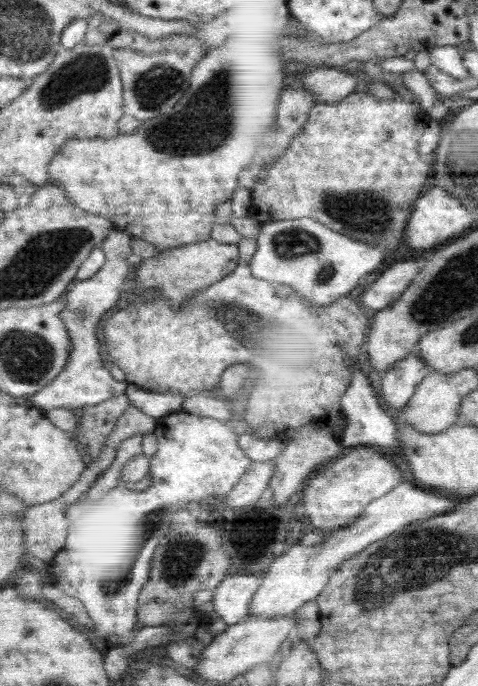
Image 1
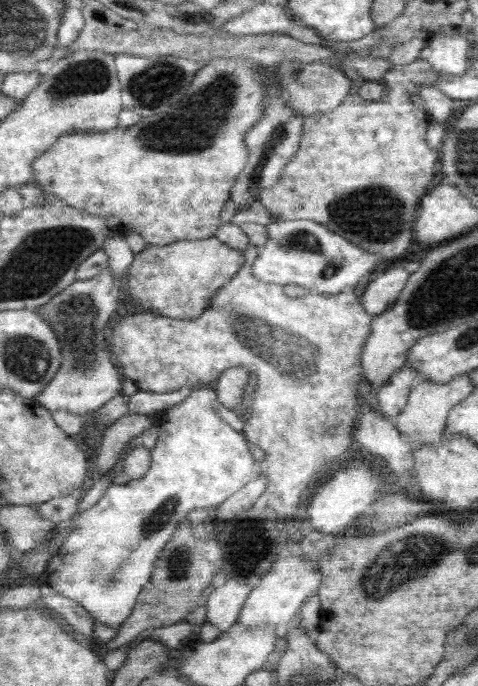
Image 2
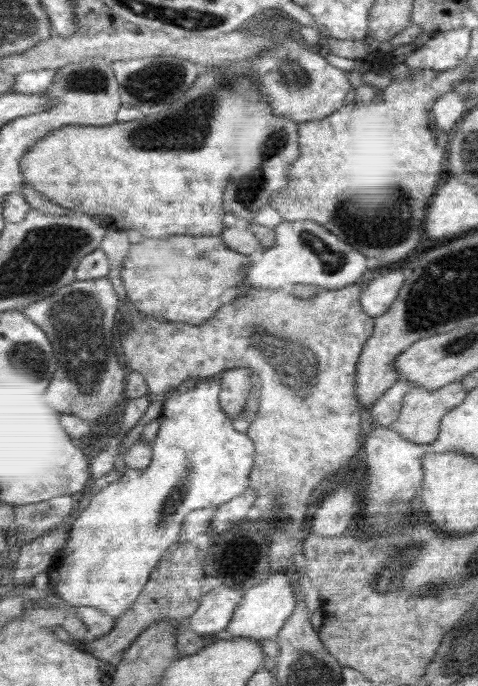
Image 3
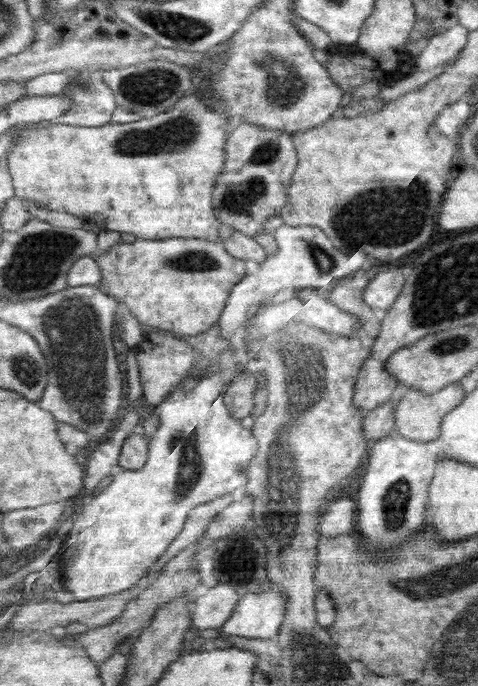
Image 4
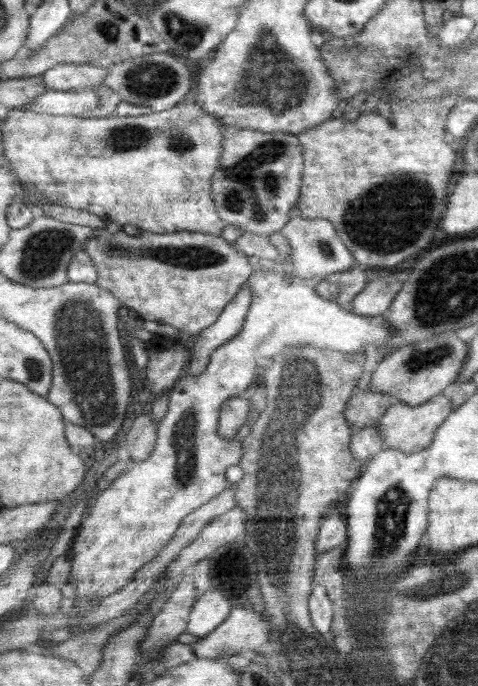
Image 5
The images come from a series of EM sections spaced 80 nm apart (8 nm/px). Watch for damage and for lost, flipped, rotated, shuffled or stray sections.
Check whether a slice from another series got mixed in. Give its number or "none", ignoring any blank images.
none

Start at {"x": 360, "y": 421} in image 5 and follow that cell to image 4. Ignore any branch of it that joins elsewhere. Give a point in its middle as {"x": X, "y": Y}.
{"x": 473, "y": 277}

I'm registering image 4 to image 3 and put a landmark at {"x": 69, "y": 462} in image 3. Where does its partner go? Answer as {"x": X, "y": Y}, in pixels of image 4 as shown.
{"x": 64, "y": 467}

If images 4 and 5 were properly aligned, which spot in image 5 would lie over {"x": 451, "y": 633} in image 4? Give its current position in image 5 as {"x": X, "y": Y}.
{"x": 446, "y": 638}

